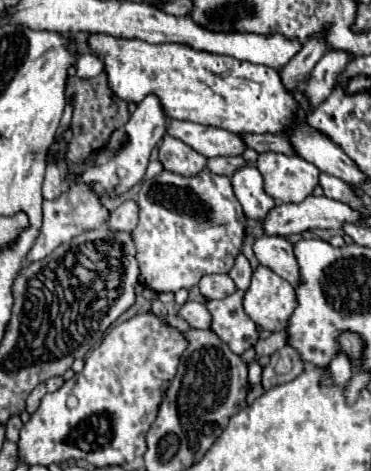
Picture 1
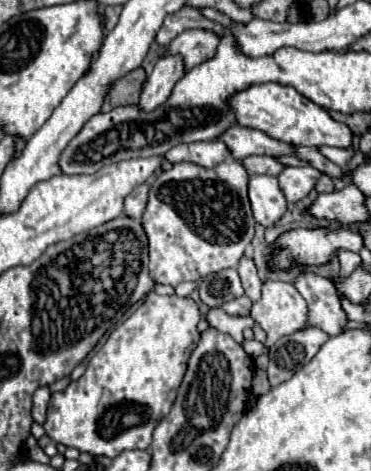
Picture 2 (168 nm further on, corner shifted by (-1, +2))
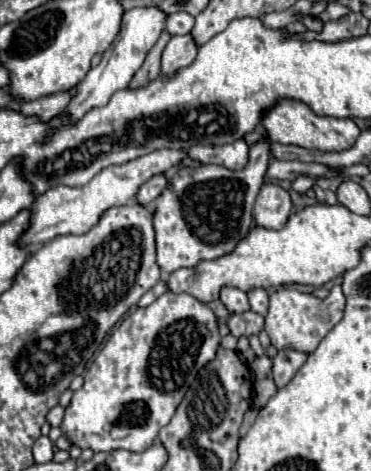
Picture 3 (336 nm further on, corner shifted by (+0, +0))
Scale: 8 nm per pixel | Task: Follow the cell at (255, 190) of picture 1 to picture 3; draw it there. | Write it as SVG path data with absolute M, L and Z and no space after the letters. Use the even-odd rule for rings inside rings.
M264 183L254 203L254 219L264 229L280 229L292 211L290 195L274 183Z

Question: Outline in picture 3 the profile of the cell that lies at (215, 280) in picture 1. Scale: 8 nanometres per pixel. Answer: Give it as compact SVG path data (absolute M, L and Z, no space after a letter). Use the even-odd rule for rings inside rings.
M222 287L220 301L226 305L226 309L230 313L242 313L242 311L248 311L250 309L246 293L244 291L238 291L236 287Z

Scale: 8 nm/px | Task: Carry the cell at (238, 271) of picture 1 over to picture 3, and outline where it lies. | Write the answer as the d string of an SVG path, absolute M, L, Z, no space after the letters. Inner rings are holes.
M260 287L250 289L248 291L248 301L250 301L250 309L254 313L266 315L266 311L268 311L268 293L264 289L260 289Z

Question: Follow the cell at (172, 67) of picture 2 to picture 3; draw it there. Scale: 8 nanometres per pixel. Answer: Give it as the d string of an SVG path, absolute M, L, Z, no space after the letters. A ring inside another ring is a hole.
M174 35L162 51L162 77L174 77L182 67L188 67L198 53L192 35Z

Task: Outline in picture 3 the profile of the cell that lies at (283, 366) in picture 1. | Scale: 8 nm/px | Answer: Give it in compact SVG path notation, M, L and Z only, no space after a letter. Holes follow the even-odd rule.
M292 347L280 349L272 359L272 379L276 387L284 387L294 377L294 373L304 365L306 357L306 353L294 351Z

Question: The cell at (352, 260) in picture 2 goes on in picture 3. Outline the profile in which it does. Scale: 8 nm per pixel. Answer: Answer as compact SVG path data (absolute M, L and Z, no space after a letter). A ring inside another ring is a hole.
M336 283L326 299L318 299L314 295L300 293L292 287L280 287L270 293L268 313L264 317L264 331L270 335L274 347L294 347L304 353L312 353L324 335L342 319L346 307L346 297L342 295L342 287Z

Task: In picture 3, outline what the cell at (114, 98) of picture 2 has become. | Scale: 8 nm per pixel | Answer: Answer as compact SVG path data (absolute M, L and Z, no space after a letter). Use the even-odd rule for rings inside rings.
M164 31L160 35L160 39L156 41L156 45L150 49L150 53L146 55L146 61L144 65L136 71L136 75L132 77L128 89L138 89L138 87L144 87L146 83L154 81L160 77L160 55L162 55L162 49L166 47L166 43L170 41L170 35Z

